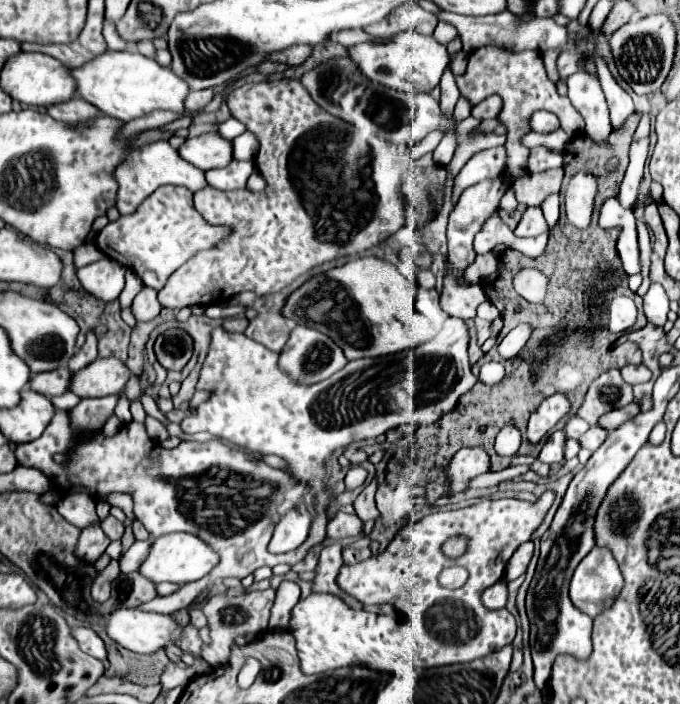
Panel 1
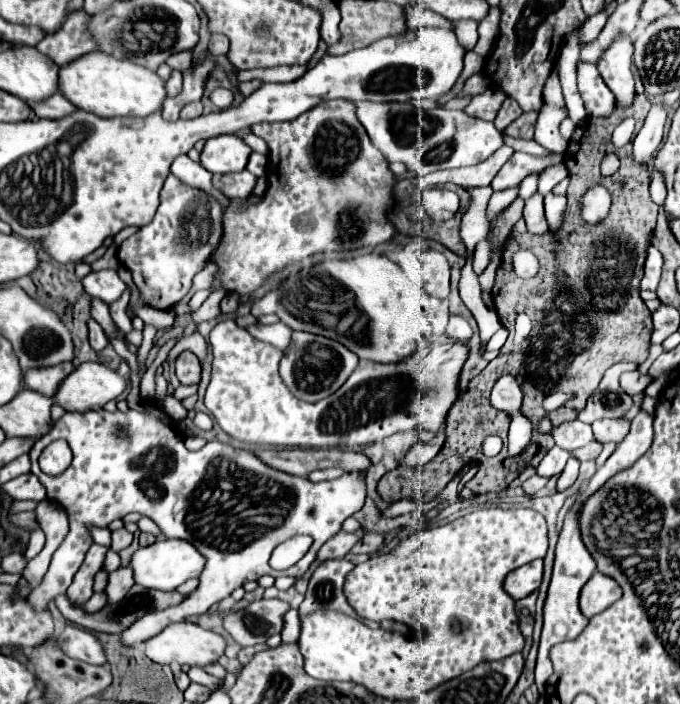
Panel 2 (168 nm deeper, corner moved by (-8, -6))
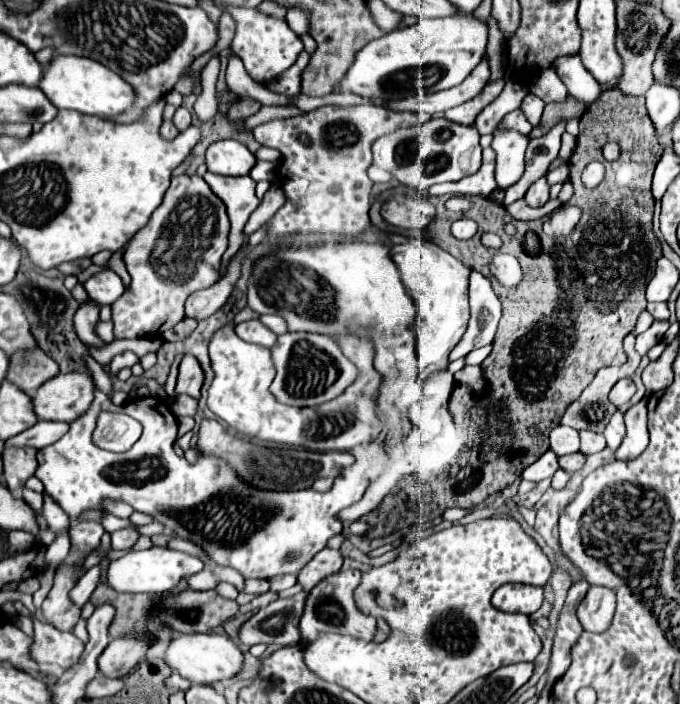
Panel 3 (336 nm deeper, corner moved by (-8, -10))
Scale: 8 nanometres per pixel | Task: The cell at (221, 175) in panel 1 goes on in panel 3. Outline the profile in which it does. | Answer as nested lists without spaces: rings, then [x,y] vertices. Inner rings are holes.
[[[212,172],[204,174],[206,184],[212,188],[212,192],[226,204],[232,228],[230,228],[230,244],[228,250],[222,256],[222,274],[226,272],[226,264],[228,260],[240,250],[244,236],[242,236],[242,228],[250,216],[252,210],[258,208],[260,200],[254,194],[254,186],[256,182],[250,176],[238,176],[238,178],[230,178],[230,176],[218,176]]]

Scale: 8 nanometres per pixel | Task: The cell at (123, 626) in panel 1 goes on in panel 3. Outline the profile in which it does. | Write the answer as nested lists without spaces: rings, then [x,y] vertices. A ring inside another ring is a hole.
[[[180,634],[170,640],[166,652],[164,652],[164,662],[172,668],[178,670],[180,676],[198,682],[198,684],[214,684],[222,680],[230,680],[236,672],[242,670],[242,652],[238,646],[228,638],[220,634]]]

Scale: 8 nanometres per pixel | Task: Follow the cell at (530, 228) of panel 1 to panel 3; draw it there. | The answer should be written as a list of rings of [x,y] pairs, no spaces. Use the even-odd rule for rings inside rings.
[[[540,178],[538,182],[534,182],[534,184],[528,188],[524,200],[528,202],[528,206],[540,208],[540,206],[544,206],[544,204],[548,202],[548,192],[550,192],[550,186],[546,184],[546,178]]]

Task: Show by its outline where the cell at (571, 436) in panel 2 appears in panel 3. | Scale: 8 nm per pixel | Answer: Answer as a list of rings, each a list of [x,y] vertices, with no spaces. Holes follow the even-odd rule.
[[[556,426],[550,432],[550,450],[558,456],[572,454],[580,450],[580,432],[572,430],[570,426]]]

